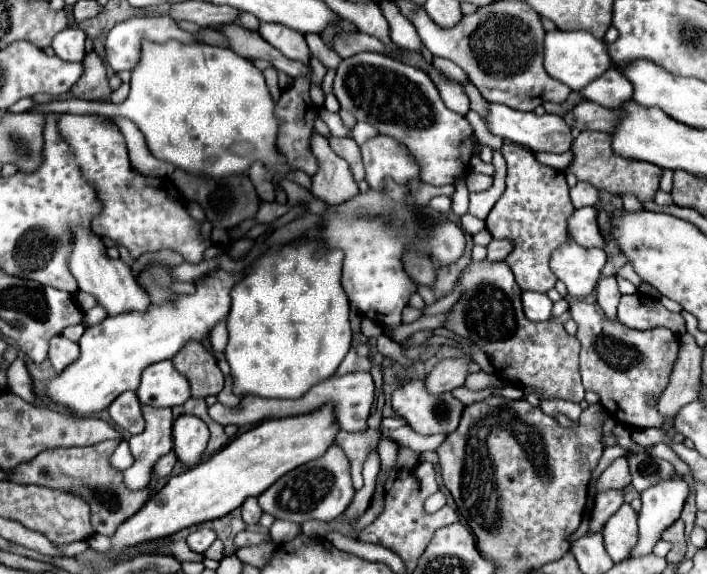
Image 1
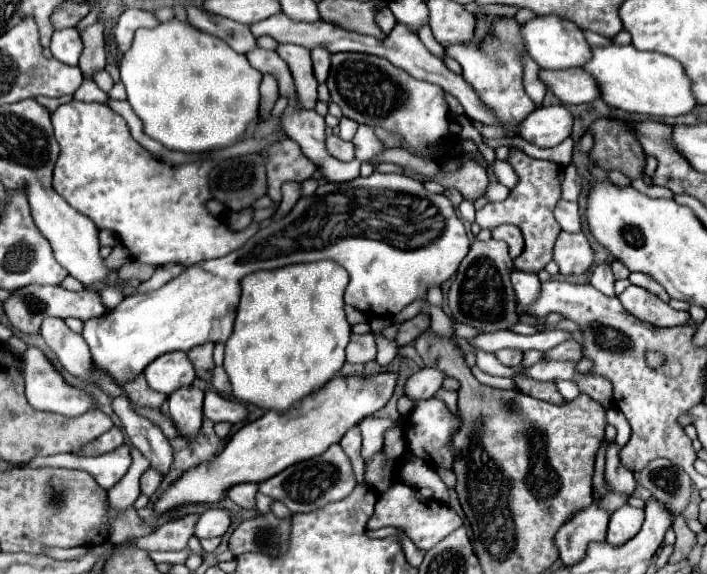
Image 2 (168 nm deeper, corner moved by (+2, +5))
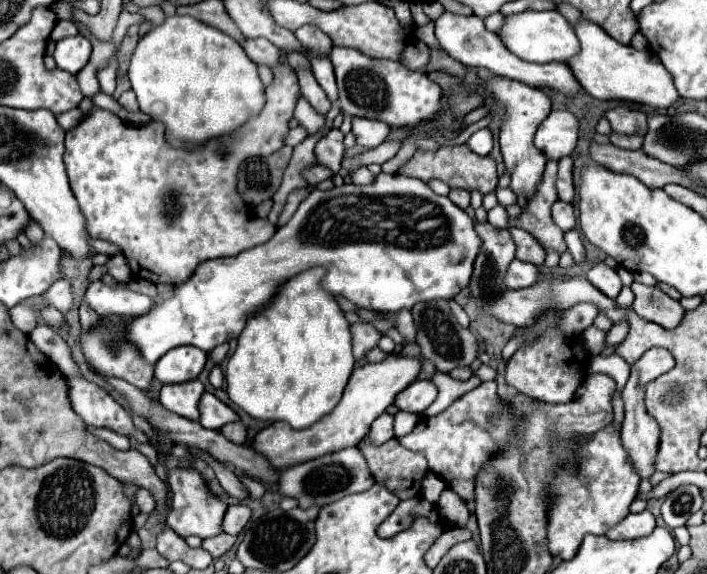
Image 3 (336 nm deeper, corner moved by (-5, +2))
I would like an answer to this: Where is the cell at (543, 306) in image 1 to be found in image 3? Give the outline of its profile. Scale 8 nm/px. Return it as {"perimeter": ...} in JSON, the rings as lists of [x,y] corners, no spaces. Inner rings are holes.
{"perimeter":[[[514,259],[508,267],[508,273],[506,273],[506,287],[508,289],[524,289],[524,287],[530,287],[534,285],[538,279],[542,277],[540,269],[532,263],[522,263],[518,259]]]}

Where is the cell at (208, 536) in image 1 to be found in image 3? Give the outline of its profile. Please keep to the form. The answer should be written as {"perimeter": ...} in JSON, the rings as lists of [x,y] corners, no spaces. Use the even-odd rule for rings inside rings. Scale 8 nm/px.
{"perimeter":[[[230,505],[222,521],[222,531],[228,535],[238,535],[246,527],[248,519],[250,519],[250,509],[246,505]]]}

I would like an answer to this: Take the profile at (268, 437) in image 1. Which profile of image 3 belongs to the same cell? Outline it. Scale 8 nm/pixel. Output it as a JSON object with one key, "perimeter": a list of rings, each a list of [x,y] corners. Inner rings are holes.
{"perimeter":[[[390,353],[384,361],[380,363],[366,363],[358,369],[354,369],[340,403],[320,421],[306,429],[292,429],[286,423],[274,423],[266,429],[262,429],[254,441],[252,449],[256,453],[262,453],[274,465],[274,469],[282,471],[288,469],[296,463],[306,463],[310,459],[318,459],[326,453],[340,451],[346,447],[356,447],[358,441],[368,433],[372,421],[380,417],[390,405],[394,405],[394,399],[398,397],[400,391],[404,391],[420,373],[420,359],[414,357],[404,357],[404,355],[394,355]]]}

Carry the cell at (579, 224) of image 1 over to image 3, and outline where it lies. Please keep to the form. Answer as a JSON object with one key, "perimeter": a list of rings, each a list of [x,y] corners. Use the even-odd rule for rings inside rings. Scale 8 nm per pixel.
{"perimeter":[[[556,201],[554,207],[552,207],[552,217],[556,221],[556,225],[562,229],[562,231],[572,231],[576,229],[576,211],[572,207],[572,203],[566,203],[566,201]]]}

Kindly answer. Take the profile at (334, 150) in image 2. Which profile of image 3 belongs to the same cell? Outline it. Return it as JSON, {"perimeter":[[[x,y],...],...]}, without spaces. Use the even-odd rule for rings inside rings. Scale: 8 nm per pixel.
{"perimeter":[[[332,129],[324,139],[318,141],[316,149],[316,159],[320,165],[328,167],[330,171],[338,171],[340,169],[340,161],[346,153],[346,147],[344,147],[344,133],[340,129]]]}

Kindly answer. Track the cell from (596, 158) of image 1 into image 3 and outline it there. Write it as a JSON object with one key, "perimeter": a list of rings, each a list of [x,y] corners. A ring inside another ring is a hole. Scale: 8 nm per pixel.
{"perimeter":[[[616,107],[612,111],[606,111],[606,119],[610,121],[614,133],[646,135],[646,131],[648,131],[646,115],[642,111],[632,111],[632,109],[626,109],[626,107]]]}

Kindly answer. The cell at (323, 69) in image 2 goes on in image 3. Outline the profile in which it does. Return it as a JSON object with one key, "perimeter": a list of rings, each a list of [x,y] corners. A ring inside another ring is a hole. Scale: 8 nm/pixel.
{"perimeter":[[[310,57],[310,63],[312,63],[316,81],[326,91],[328,99],[334,103],[338,99],[338,91],[336,91],[336,79],[334,79],[334,65],[330,57]]]}

